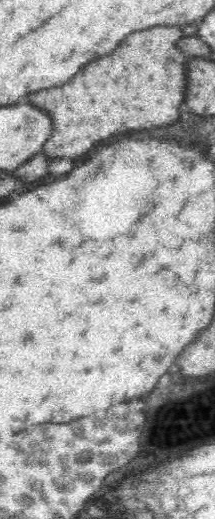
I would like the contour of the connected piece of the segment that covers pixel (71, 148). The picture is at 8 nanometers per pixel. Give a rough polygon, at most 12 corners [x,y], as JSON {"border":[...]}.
{"border":[[177,26],[135,32],[59,88],[41,152],[177,120],[189,57]]}

